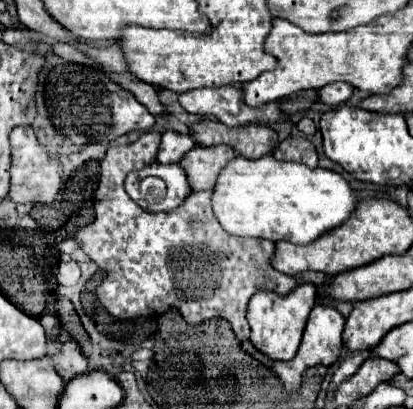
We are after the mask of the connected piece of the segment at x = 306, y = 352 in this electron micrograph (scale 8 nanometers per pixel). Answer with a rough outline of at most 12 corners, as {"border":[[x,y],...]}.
{"border":[[311,310],[297,356],[273,362],[287,392],[317,364],[339,360],[345,318]]}

